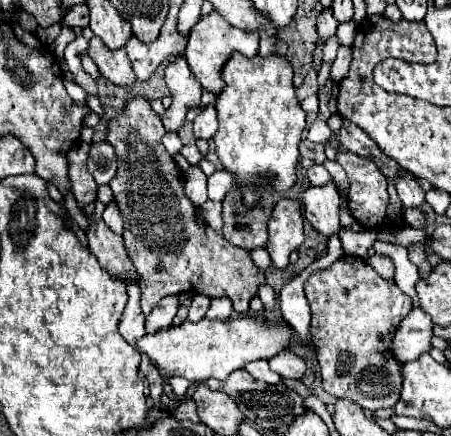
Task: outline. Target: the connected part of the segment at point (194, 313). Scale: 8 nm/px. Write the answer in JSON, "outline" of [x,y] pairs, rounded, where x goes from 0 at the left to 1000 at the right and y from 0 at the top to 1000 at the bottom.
{"outline":[[[430,674],[426,679],[426,697],[421,697],[421,716],[417,716],[417,734],[439,739],[457,725],[457,711],[466,702],[466,679],[452,674]]]}

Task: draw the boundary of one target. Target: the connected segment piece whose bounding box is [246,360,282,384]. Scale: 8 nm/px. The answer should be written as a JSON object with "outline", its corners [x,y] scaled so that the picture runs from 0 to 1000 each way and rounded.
{"outline":[[[568,826],[568,830],[554,830],[554,839],[545,844],[559,862],[568,862],[572,872],[581,876],[594,876],[594,881],[616,881],[625,867],[616,858],[608,858],[608,849],[599,844],[594,826]]]}

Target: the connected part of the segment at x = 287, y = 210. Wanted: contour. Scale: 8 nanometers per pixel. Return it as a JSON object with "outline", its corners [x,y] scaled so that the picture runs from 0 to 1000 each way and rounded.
{"outline":[[[621,454],[608,468],[608,482],[594,509],[599,546],[590,560],[590,573],[616,615],[634,615],[643,578],[670,564],[674,555],[670,523],[674,523],[670,468],[661,459]]]}

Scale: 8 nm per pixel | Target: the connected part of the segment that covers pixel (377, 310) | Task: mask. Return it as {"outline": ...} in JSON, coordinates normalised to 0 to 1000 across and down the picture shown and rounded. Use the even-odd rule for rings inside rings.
{"outline":[[[772,583],[754,587],[732,615],[696,624],[696,628],[678,642],[674,670],[678,670],[678,683],[683,683],[687,706],[692,706],[687,757],[692,757],[692,771],[696,771],[696,789],[701,789],[701,798],[705,798],[705,817],[701,817],[701,821],[705,821],[705,835],[710,835],[718,894],[723,894],[727,904],[749,908],[749,913],[772,913],[772,917],[789,922],[794,931],[803,931],[807,940],[820,940],[820,945],[829,945],[829,940],[838,940],[838,936],[869,936],[869,931],[887,917],[887,894],[891,894],[891,830],[882,830],[882,826],[869,817],[865,789],[869,789],[869,775],[874,775],[874,766],[878,766],[878,752],[887,748],[887,739],[891,739],[891,734],[914,716],[914,706],[918,706],[918,702],[914,702],[914,683],[909,683],[905,674],[896,674],[896,670],[882,661],[882,651],[878,651],[874,642],[851,642],[851,638],[816,606],[816,596],[794,592],[794,587],[772,587]]]}

